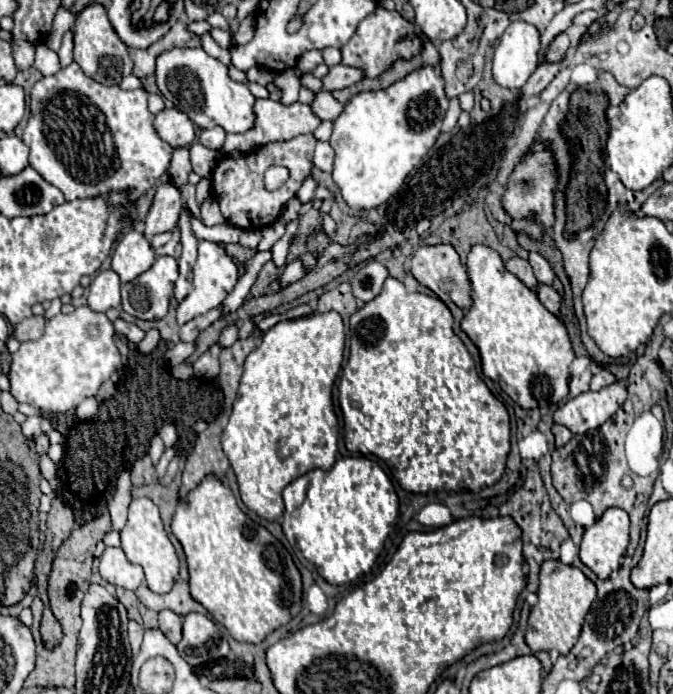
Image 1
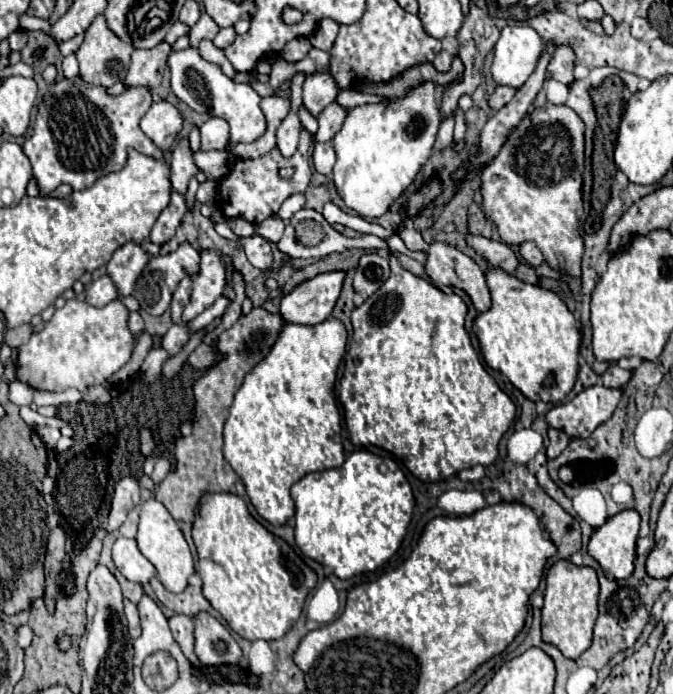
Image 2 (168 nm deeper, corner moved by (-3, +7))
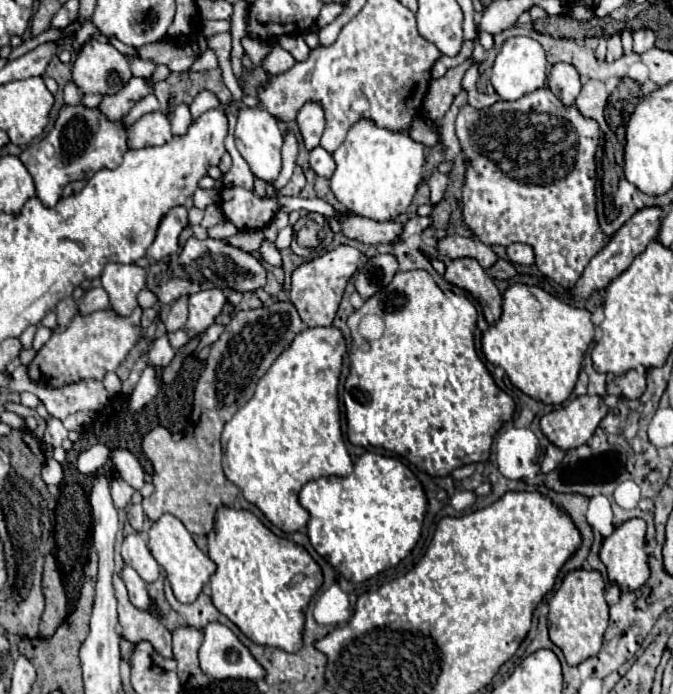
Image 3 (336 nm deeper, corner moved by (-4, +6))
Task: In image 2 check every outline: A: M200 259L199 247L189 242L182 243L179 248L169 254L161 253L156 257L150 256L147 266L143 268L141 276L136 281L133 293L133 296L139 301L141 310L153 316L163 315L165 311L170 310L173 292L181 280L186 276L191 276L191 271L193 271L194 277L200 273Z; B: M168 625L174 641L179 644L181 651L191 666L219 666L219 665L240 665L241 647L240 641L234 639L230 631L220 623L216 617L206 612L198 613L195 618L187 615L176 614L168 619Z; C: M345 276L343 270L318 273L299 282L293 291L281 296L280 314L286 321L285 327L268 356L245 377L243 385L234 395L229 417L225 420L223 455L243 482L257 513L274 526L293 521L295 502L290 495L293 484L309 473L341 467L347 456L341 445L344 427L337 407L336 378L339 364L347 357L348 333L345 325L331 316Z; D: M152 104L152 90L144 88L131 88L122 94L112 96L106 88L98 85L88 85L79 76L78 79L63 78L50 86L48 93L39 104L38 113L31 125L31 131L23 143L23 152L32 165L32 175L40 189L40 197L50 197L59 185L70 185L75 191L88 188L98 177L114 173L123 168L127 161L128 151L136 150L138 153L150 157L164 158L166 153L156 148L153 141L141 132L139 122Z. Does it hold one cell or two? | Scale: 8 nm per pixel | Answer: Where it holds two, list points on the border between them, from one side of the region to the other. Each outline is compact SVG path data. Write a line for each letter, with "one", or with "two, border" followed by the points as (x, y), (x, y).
A: one
B: two, border (194, 618), (193, 652), (200, 664)
C: two, border (330, 316), (317, 324), (286, 323)
D: one

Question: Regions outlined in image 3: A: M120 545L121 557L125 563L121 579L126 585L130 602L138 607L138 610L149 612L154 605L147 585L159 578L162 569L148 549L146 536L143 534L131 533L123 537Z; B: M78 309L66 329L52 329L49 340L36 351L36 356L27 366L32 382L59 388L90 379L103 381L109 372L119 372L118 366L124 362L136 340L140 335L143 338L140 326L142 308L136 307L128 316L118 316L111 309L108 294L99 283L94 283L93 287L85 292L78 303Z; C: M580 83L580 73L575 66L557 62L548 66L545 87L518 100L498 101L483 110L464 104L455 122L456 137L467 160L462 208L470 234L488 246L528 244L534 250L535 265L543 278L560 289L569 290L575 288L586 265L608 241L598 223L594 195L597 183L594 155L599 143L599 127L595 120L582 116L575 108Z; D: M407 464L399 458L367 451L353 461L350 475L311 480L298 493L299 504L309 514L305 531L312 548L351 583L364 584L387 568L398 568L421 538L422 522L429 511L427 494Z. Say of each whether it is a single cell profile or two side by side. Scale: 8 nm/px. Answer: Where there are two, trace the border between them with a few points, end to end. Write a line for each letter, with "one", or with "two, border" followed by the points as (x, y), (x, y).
A: two, border (125, 565), (129, 565), (147, 584)
B: two, border (110, 308), (98, 309), (89, 313), (78, 311)
C: two, border (546, 86), (561, 101), (567, 105), (574, 105)
D: one

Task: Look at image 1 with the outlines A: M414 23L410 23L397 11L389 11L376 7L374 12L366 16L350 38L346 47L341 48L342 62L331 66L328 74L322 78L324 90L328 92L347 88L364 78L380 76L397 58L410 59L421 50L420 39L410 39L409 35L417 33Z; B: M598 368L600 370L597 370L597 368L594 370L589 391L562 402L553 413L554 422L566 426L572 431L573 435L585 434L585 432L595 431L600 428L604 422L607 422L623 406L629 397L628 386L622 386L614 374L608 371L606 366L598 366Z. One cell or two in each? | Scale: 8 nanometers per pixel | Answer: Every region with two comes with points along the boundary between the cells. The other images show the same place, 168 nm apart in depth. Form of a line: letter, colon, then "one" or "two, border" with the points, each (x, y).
A: two, border (341, 63), (361, 67), (367, 77)
B: two, border (616, 381), (597, 390), (589, 391)

